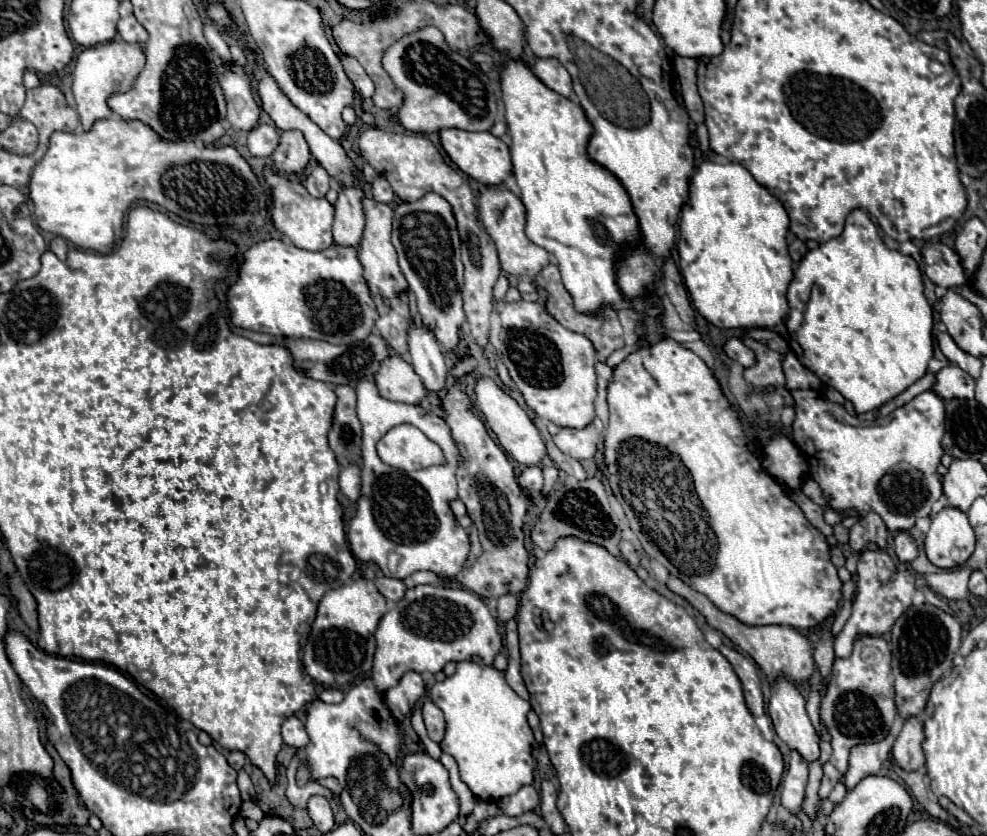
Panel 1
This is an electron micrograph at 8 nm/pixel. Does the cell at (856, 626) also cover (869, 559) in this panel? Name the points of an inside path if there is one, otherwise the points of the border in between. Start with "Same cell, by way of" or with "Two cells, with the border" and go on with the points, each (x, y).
Same cell, by way of (856, 617), (870, 590)

